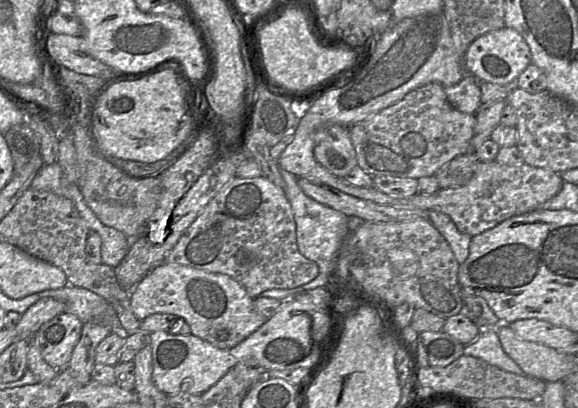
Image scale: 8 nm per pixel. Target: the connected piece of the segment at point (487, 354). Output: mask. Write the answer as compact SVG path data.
M494 330L480 332L478 338L464 346L464 354L476 357L504 371L524 375L523 370L503 350L498 333Z

